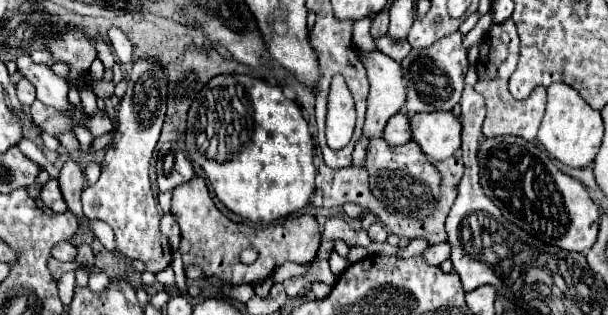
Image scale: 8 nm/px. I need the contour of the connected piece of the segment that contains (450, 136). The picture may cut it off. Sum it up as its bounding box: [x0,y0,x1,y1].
[410,111,462,161]

